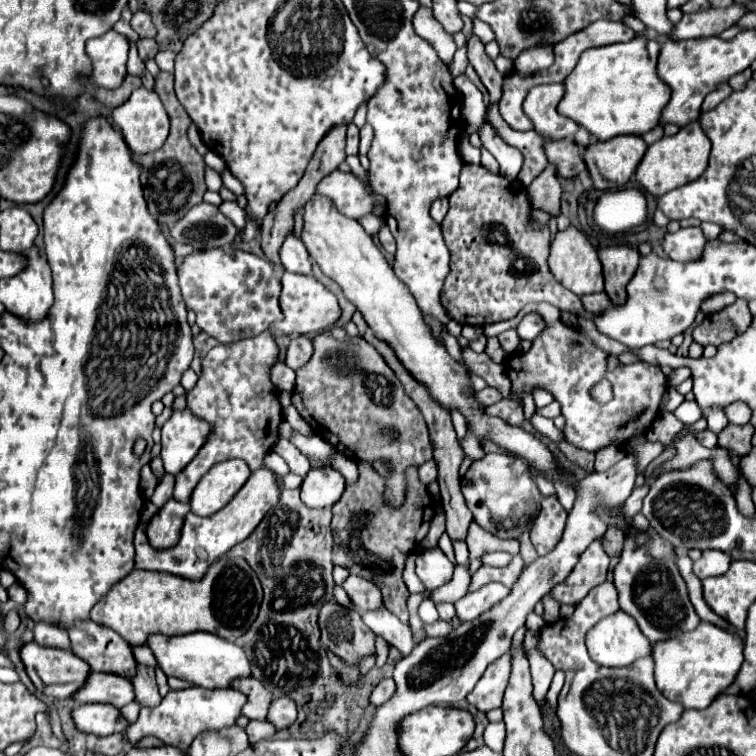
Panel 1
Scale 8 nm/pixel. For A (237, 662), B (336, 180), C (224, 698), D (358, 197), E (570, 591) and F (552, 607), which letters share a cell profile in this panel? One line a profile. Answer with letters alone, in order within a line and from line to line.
A
B D
C
E
F

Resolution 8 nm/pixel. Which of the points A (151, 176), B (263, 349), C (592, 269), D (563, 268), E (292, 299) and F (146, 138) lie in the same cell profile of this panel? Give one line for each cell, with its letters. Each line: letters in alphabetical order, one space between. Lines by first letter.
A
B
C D
E
F

